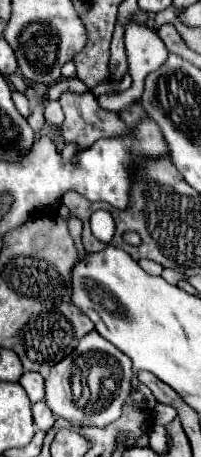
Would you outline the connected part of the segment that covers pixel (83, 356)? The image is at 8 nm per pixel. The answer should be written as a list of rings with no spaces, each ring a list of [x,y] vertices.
[[[91,331],[79,339],[79,345],[63,361],[51,367],[51,373],[45,379],[45,391],[45,403],[53,415],[75,425],[105,427],[121,417],[121,407],[129,397],[131,361],[127,361],[115,345]]]

